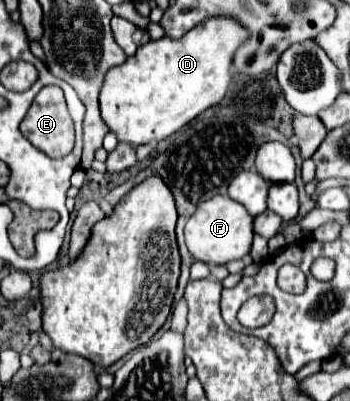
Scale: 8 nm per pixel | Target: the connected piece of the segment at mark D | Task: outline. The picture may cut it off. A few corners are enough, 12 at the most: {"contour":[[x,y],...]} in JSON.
{"contour":[[210,18],[108,70],[104,124],[132,146],[224,98],[248,32]]}

